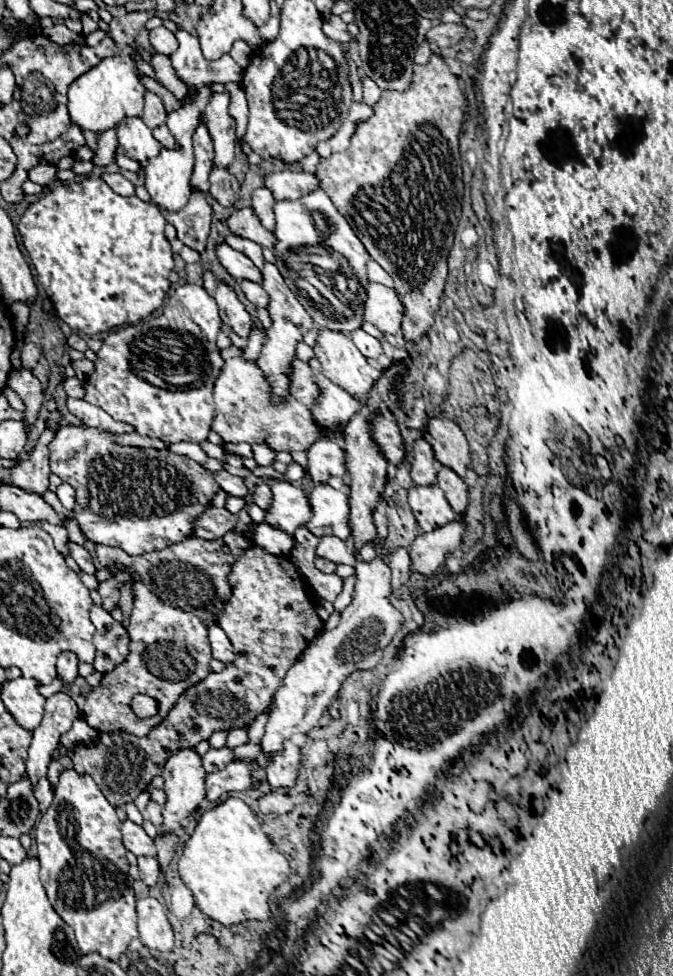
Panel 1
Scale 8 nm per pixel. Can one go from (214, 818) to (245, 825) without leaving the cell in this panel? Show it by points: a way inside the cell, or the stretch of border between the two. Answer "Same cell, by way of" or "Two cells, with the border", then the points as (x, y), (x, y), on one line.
Same cell, by way of (226, 827)

